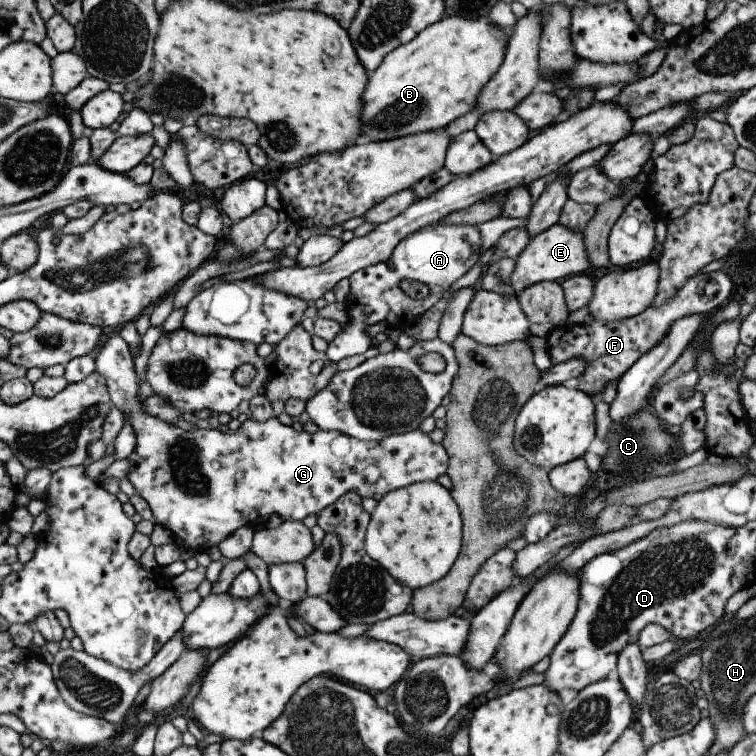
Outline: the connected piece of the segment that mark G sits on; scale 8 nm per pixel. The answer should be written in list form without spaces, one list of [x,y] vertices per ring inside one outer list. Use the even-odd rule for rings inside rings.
[[[109,336],[105,340],[95,356],[94,365],[94,370],[106,384],[111,402],[127,417],[136,438],[133,452],[125,459],[128,462],[126,479],[133,492],[147,502],[152,518],[168,528],[173,539],[179,538],[194,553],[206,552],[240,526],[256,527],[262,524],[271,514],[277,514],[283,521],[302,521],[307,515],[316,515],[344,493],[354,492],[361,498],[378,501],[396,488],[419,481],[435,481],[446,472],[448,458],[445,449],[431,442],[429,435],[419,429],[391,435],[375,443],[337,431],[318,429],[312,434],[295,431],[291,426],[279,423],[275,417],[269,417],[264,421],[245,418],[231,434],[221,433],[217,429],[198,428],[185,432],[171,423],[152,417],[141,408],[142,400],[137,395],[140,382],[127,344],[121,337]]]

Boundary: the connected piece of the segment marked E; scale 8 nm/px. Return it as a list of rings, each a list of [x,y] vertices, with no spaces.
[[[555,223],[529,240],[525,248],[514,259],[510,286],[513,287],[515,296],[532,284],[541,281],[555,281],[579,273],[586,274],[591,270],[582,234],[581,231],[572,231],[569,227]]]

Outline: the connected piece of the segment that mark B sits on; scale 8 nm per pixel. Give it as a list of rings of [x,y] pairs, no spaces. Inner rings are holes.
[[[448,16],[426,26],[409,42],[388,52],[379,66],[368,76],[361,97],[361,132],[353,144],[384,141],[437,131],[455,118],[473,110],[476,100],[487,81],[497,72],[505,54],[506,34],[486,16],[476,19]]]

